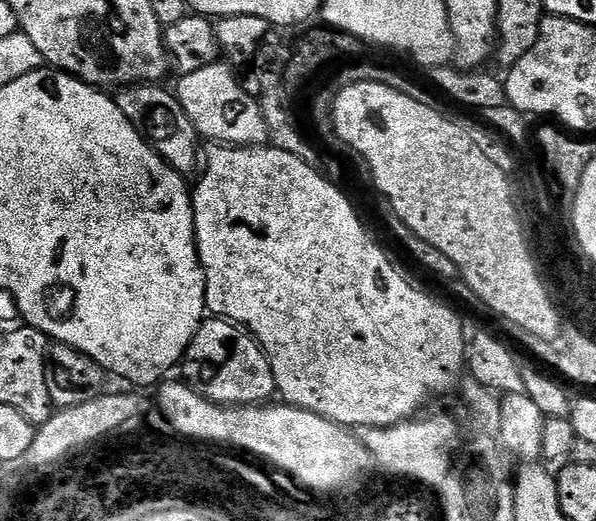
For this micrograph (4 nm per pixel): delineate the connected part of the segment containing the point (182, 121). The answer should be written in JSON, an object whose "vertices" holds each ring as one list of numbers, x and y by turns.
{"vertices":[[156,82,129,84,127,88,119,89,115,93,114,99,118,110,122,110,122,114,126,114,128,121,136,127,140,135,151,144,152,149,173,170,185,178,195,177,202,164,202,152,200,156,202,137,197,132,194,122,190,122,190,114,186,114,175,91,168,89,167,92,166,89,160,87,164,86]]}

